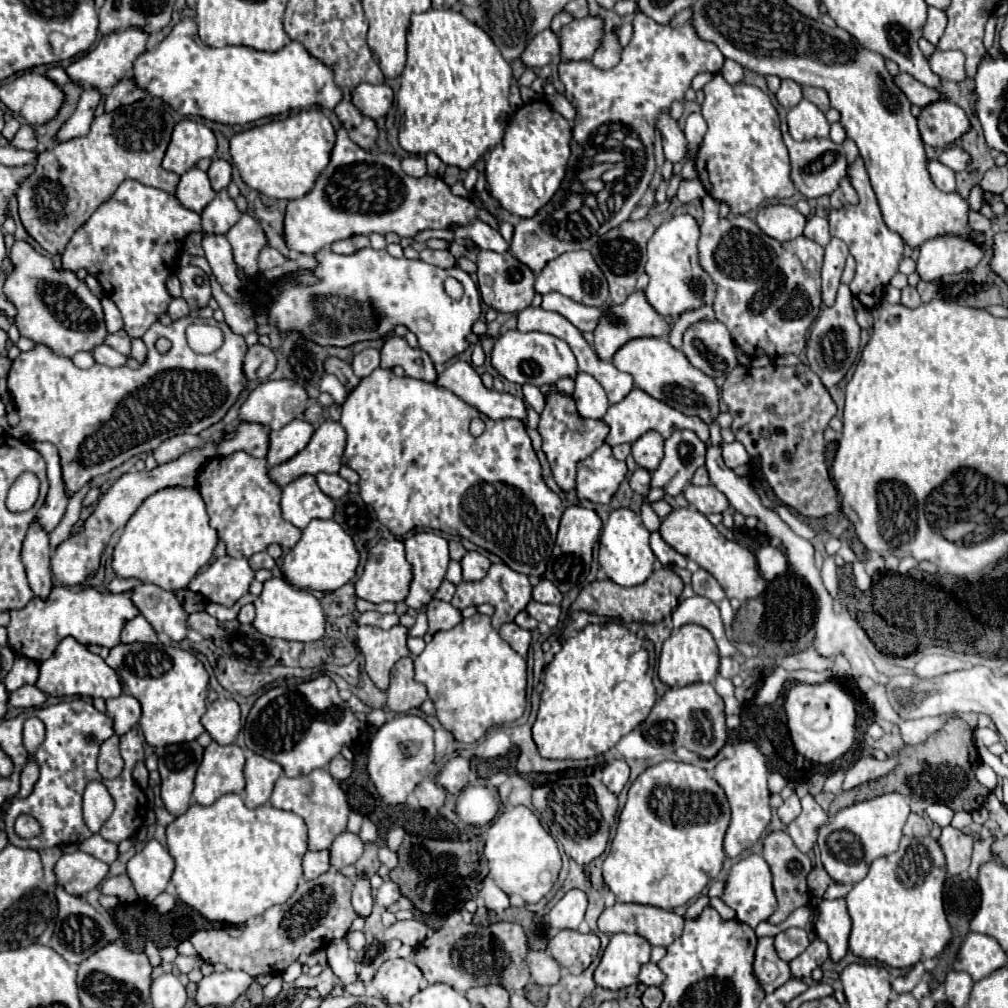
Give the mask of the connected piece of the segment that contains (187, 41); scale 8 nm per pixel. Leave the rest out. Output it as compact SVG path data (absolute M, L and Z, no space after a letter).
M188 17L180 19L162 43L134 61L132 81L184 117L204 117L226 125L246 125L294 109L334 109L342 99L332 69L312 57L298 41L290 41L276 53L234 45L216 49L200 41L198 25Z

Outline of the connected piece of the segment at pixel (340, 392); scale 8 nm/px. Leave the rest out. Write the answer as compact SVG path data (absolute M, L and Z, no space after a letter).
M326 375L326 377L320 381L320 389L326 391L326 393L330 393L338 405L342 405L344 399L346 399L346 395L348 395L348 389L346 389L346 387L338 381L338 377L334 377L334 375Z

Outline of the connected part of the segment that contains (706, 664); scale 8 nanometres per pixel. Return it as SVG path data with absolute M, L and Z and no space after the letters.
M682 625L678 631L674 631L662 645L660 659L658 659L658 677L668 687L684 687L690 683L712 683L718 673L718 647L714 645L714 639L706 629L700 625Z

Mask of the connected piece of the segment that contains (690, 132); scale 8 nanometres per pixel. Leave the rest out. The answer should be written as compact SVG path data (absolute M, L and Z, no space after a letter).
M700 113L688 115L684 133L686 133L686 139L688 139L688 143L690 143L692 159L694 159L694 157L696 157L696 151L698 151L698 145L702 143L702 137L704 137L704 133L706 133L706 121L704 121L704 117L702 117Z

